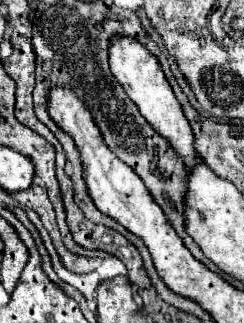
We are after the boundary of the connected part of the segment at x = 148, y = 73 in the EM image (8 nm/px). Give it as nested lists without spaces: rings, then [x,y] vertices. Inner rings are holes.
[[[113,34],[109,38],[109,66],[111,66],[111,72],[117,78],[117,82],[123,86],[127,96],[137,104],[137,108],[149,120],[149,124],[171,142],[171,146],[177,150],[177,154],[181,154],[183,164],[187,168],[191,168],[191,164],[197,164],[197,160],[201,160],[201,158],[195,154],[195,148],[193,148],[191,126],[189,126],[187,118],[183,116],[181,104],[173,96],[173,90],[157,62],[157,58],[139,40],[135,40],[131,36],[123,36],[123,34]]]

